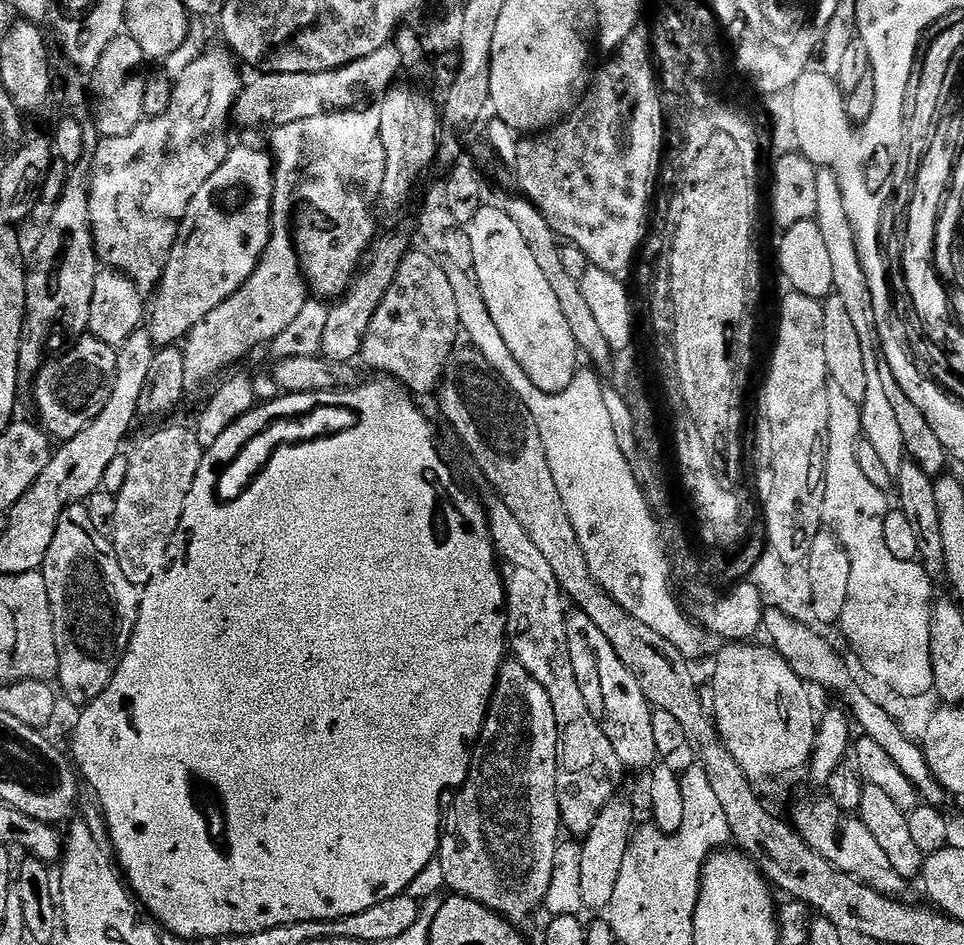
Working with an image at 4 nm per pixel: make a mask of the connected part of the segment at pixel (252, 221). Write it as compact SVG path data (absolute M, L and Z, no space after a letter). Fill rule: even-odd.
M229 147L214 174L210 174L210 178L206 178L206 182L202 182L202 186L198 186L198 190L190 198L184 218L180 221L180 231L176 234L174 246L164 261L164 273L154 289L151 297L153 300L150 300L150 307L146 312L146 331L152 336L153 345L175 345L183 341L191 328L210 310L235 294L256 269L264 246L268 243L270 221L274 216L274 160L265 152L259 152L256 148Z

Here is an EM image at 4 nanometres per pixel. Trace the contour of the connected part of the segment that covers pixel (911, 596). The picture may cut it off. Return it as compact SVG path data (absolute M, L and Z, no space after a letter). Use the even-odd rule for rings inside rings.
M833 380L828 381L828 439L826 441L826 451L824 454L824 507L822 509L822 520L830 529L832 535L838 538L838 542L846 550L848 555L848 562L846 565L846 575L848 577L848 597L844 602L844 613L841 614L838 621L838 629L842 635L848 639L848 644L851 651L862 658L863 665L868 670L874 672L881 680L885 680L888 684L895 685L896 689L900 689L900 693L917 693L922 692L928 688L928 683L935 683L934 670L929 668L928 661L930 658L930 622L932 621L932 605L934 597L932 597L932 584L934 584L933 577L929 576L924 566L912 560L899 560L898 557L892 553L892 548L888 545L888 540L884 537L884 523L888 520L888 500L884 497L884 492L871 480L870 477L864 473L864 468L860 465L860 460L856 457L856 439L861 439L862 418L860 417L861 405L850 402L845 392L840 389L838 382Z

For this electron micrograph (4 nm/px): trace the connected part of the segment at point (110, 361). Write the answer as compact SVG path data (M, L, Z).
M90 335L82 336L68 352L41 363L35 373L36 408L40 411L41 429L58 442L71 440L100 413L102 401L110 391L110 377L117 366L115 347Z

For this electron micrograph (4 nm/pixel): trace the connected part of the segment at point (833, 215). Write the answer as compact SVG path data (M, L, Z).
M821 167L818 171L818 210L814 217L816 225L822 230L822 238L826 238L826 250L830 250L830 262L834 266L834 282L832 287L835 295L840 296L842 306L846 306L846 314L850 314L850 322L858 332L862 342L862 358L866 365L866 378L880 379L881 369L876 369L876 352L872 349L872 328L868 325L868 314L872 308L867 280L863 274L863 266L859 262L856 240L846 211L843 206L839 184L831 169Z

